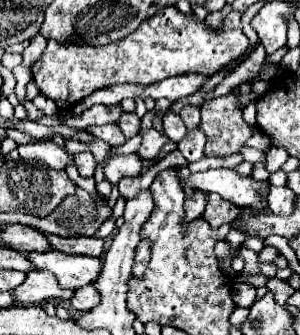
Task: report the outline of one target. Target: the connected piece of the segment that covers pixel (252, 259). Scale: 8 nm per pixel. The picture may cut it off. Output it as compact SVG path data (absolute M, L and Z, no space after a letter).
M242 247L239 256L241 256L245 262L245 267L241 273L248 275L256 275L257 273L265 273L267 277L273 277L277 267L273 263L261 263L259 261L258 253L251 249Z

